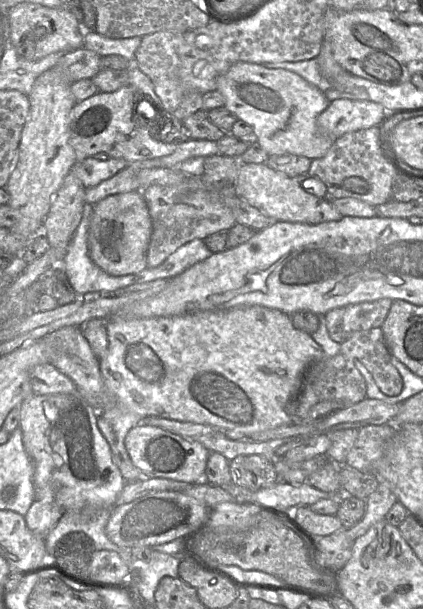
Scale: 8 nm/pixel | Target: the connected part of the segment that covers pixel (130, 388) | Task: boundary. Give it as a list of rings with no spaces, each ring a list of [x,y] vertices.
[[[250,305],[250,306],[240,306],[240,307],[235,307],[231,309],[224,309],[224,310],[202,310],[202,311],[196,311],[188,314],[184,314],[181,316],[173,316],[173,317],[155,317],[155,318],[145,318],[145,319],[126,319],[121,316],[117,315],[110,315],[108,318],[105,319],[105,326],[106,326],[106,332],[108,336],[108,351],[106,355],[99,360],[99,367],[100,371],[103,377],[103,381],[105,384],[105,387],[108,391],[108,393],[115,399],[115,406],[109,409],[105,409],[102,411],[98,411],[99,416],[98,416],[98,427],[101,430],[103,436],[106,438],[109,447],[111,449],[112,453],[112,458],[114,463],[117,465],[119,468],[124,480],[126,483],[132,483],[136,482],[139,480],[142,480],[145,478],[143,473],[134,466],[132,463],[129,454],[126,450],[125,447],[125,437],[127,433],[135,426],[139,425],[145,418],[166,418],[166,419],[171,419],[171,420],[176,420],[176,421],[185,421],[185,422],[193,422],[193,423],[199,423],[199,424],[205,424],[205,425],[211,425],[215,427],[220,427],[224,429],[229,429],[232,431],[235,431],[237,433],[241,433],[243,435],[252,435],[254,433],[266,431],[269,429],[273,429],[282,425],[287,425],[287,424],[294,424],[294,422],[298,422],[299,420],[305,418],[308,415],[308,412],[304,415],[298,414],[298,407],[299,407],[299,397],[301,394],[301,391],[305,385],[308,384],[316,384],[318,381],[318,375],[321,373],[321,361],[325,358],[324,352],[322,347],[317,344],[312,336],[300,329],[297,329],[291,319],[290,316],[283,311],[280,311],[278,309],[273,309],[273,308],[268,308],[260,305]]]

